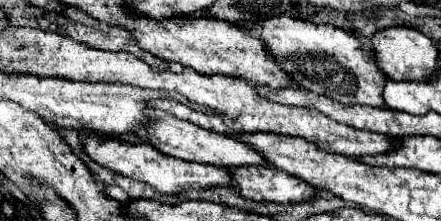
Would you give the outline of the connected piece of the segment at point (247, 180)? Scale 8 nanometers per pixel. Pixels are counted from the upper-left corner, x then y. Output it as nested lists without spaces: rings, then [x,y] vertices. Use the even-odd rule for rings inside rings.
[[[273,166],[227,168],[235,190],[255,202],[307,202],[317,190]]]

